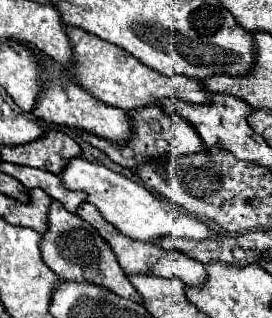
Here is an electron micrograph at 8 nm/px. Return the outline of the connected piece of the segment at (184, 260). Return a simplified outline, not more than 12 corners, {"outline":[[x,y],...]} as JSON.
{"outline":[[83,203],[77,215],[111,245],[127,275],[207,281],[205,265],[155,243],[133,241]]}

